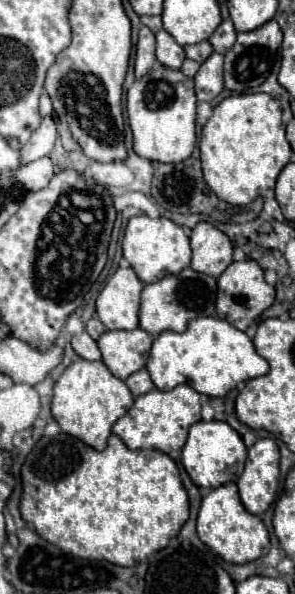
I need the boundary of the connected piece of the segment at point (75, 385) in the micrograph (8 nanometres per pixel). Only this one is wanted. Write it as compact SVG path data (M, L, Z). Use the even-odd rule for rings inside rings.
M78 359L60 375L54 385L52 399L52 415L64 433L78 437L86 445L94 449L104 449L106 441L112 433L112 425L132 407L134 395L126 387L126 383L114 377L102 361L86 361Z

